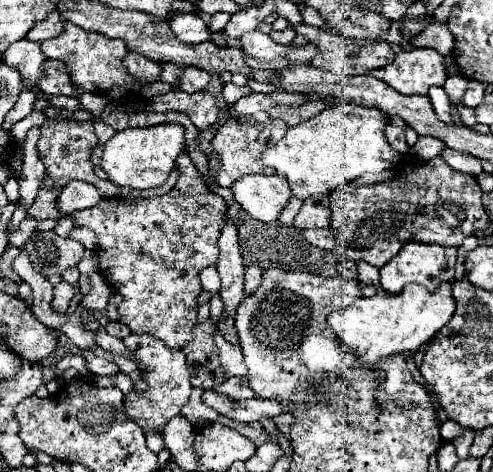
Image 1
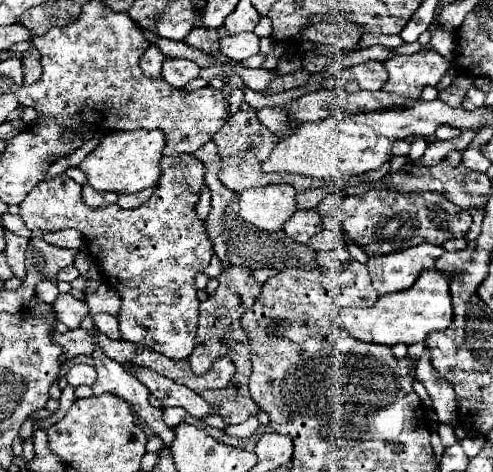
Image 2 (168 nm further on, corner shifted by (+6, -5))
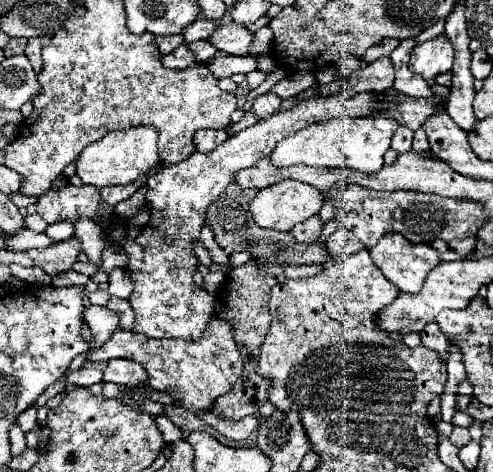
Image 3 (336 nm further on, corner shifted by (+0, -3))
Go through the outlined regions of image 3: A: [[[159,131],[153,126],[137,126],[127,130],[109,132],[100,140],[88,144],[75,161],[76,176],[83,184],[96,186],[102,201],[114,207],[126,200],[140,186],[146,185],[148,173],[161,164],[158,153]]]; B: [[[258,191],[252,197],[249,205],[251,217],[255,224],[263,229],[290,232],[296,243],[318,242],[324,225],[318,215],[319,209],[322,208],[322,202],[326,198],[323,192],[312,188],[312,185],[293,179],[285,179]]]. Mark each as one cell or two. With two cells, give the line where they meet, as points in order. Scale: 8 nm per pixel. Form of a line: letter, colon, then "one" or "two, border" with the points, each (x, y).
A: two, border (147, 175), (145, 174), (132, 183), (106, 185), (99, 189)
B: two, border (317, 215), (311, 215), (300, 221), (290, 231)

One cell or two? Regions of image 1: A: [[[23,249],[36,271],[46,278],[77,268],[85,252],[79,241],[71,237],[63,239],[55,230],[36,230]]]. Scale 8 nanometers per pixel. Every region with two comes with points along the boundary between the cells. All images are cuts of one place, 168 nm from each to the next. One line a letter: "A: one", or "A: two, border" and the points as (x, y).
A: one

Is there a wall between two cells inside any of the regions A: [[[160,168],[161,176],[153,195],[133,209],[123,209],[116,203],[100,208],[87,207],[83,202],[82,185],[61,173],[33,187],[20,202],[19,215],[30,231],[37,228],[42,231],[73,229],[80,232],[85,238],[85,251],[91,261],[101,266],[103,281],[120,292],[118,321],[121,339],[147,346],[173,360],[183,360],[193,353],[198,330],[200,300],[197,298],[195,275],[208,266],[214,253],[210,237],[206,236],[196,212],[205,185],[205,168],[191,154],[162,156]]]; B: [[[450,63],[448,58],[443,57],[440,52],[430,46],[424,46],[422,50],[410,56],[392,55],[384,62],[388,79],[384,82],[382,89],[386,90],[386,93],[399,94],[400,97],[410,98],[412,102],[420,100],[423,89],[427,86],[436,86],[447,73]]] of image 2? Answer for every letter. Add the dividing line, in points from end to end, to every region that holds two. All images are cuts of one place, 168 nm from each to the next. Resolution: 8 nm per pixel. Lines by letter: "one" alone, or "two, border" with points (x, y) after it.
A: one
B: one

